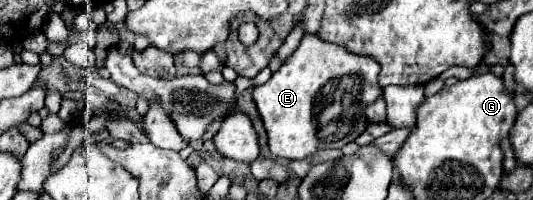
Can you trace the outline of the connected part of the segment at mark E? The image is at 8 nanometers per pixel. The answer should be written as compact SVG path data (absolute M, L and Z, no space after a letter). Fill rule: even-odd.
M316 33L304 35L288 61L264 85L254 89L272 155L306 159L318 149L342 149L346 143L356 141L368 127L364 109L382 95L378 73L380 65L372 57L348 53L342 45L320 41Z

